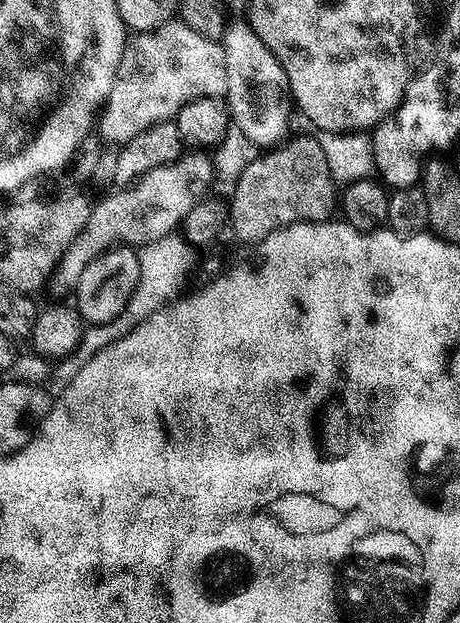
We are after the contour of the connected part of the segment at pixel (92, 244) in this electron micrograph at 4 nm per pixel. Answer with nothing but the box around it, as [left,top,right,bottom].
[54,149,213,292]

